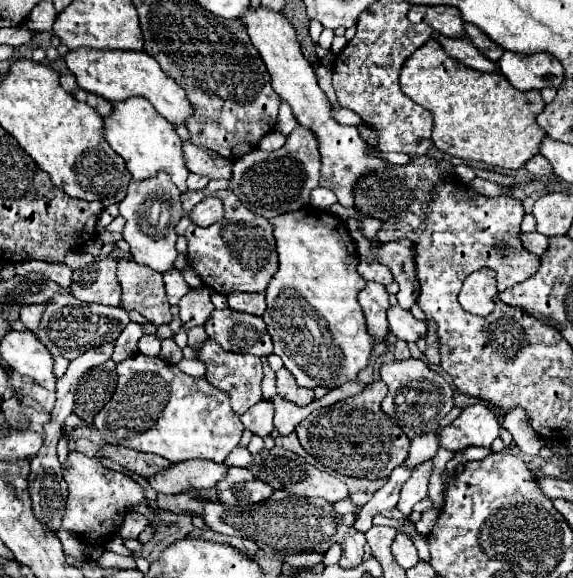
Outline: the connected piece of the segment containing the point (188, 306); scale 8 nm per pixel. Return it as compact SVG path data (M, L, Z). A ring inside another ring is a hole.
M203 286L199 290L191 290L187 292L181 302L179 302L179 316L183 322L183 328L189 330L193 326L201 326L207 322L207 318L213 312L213 302L211 302L211 294L213 290L209 286Z

